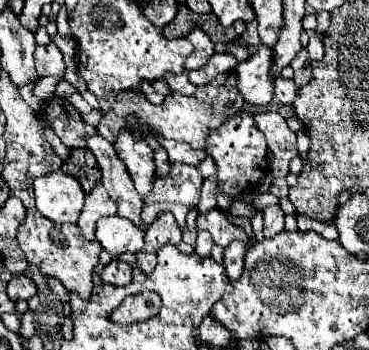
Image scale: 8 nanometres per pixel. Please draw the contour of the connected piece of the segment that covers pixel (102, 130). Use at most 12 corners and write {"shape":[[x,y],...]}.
{"shape":[[235,70],[161,106],[125,90],[97,132],[113,142],[137,114],[163,138],[205,148],[211,128],[243,108]]}

